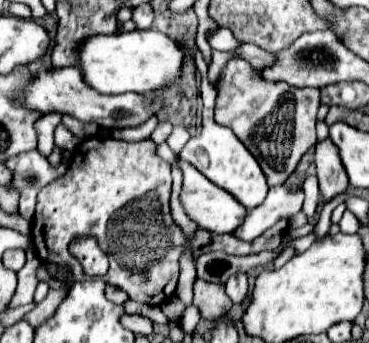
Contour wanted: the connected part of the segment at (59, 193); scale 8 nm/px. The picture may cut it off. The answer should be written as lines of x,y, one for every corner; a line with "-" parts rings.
92,136
82,140
72,152
66,176
62,176
62,180
54,180
54,184
44,186
42,192
38,194
38,204
32,224
32,240
40,260
56,262
58,266
68,264
72,268
74,280
86,280
86,274
82,272
78,260
72,258
72,254
68,252
68,244
76,234
92,234
98,240
100,248
110,258
110,270
102,276
102,280
106,284
122,288
130,296
130,300
158,306
174,294
176,280
180,276
180,258
186,250
192,250
194,260
198,260
202,252
210,252
210,250
224,250
228,254
242,254
242,256
258,254
264,250
278,250
280,240
288,230
288,222
280,220
252,242
238,240
234,234
214,234
202,228
198,228
196,234
190,238
172,220
170,192
172,192
170,166
156,154
156,144
150,138
140,142
124,142
110,136

